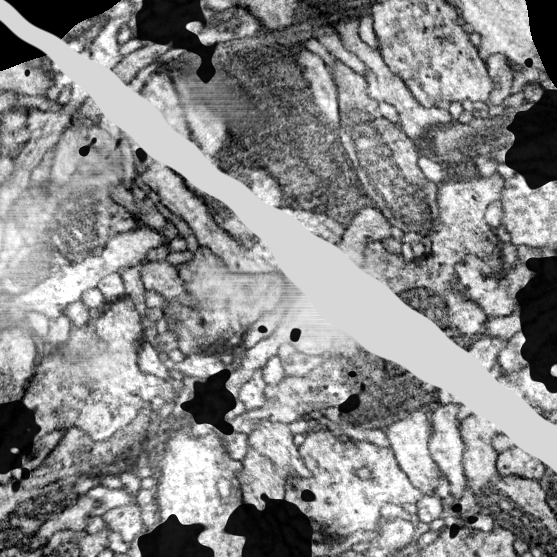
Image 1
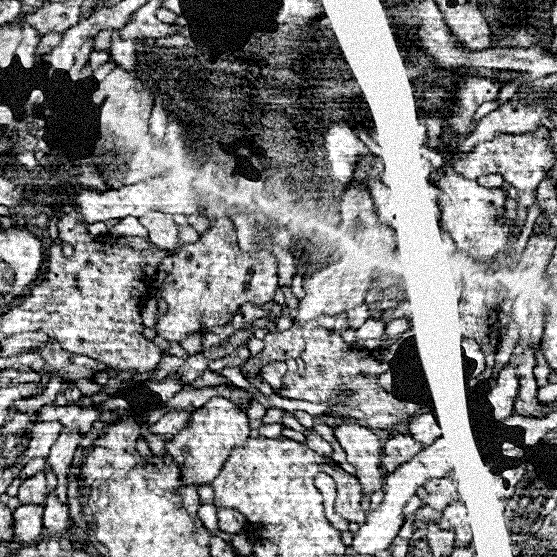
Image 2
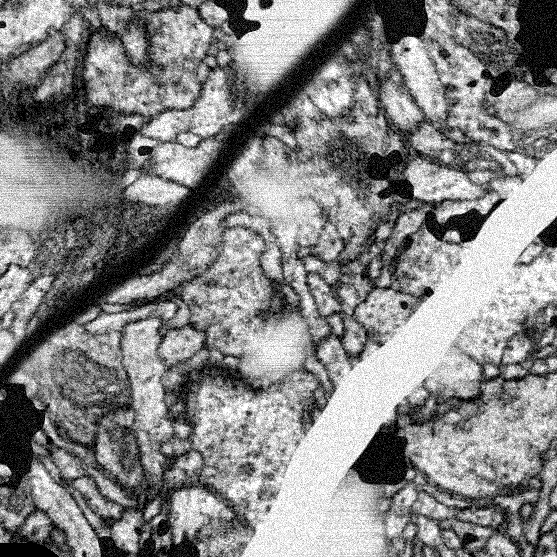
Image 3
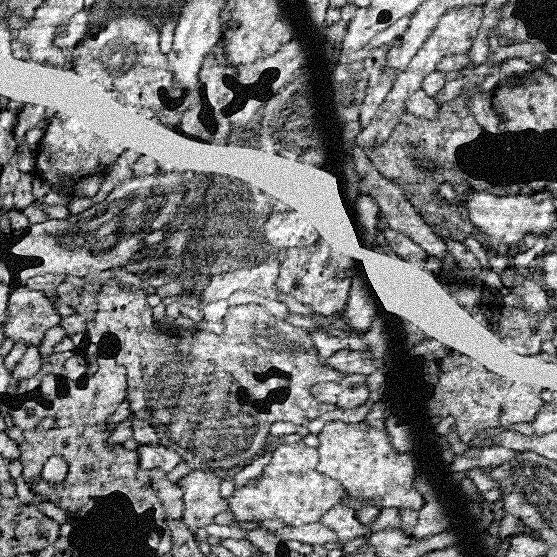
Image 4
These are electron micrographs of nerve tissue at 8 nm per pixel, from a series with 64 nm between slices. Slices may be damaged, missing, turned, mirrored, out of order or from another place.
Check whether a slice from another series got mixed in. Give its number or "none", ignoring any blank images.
none

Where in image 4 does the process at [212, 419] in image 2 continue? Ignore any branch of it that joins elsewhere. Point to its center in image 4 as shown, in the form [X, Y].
[353, 454]

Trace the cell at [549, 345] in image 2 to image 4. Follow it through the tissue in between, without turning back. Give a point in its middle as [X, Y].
[29, 314]

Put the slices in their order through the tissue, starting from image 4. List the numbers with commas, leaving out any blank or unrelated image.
4, 1, 3, 2

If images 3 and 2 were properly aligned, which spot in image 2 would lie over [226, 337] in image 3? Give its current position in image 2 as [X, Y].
[179, 274]

